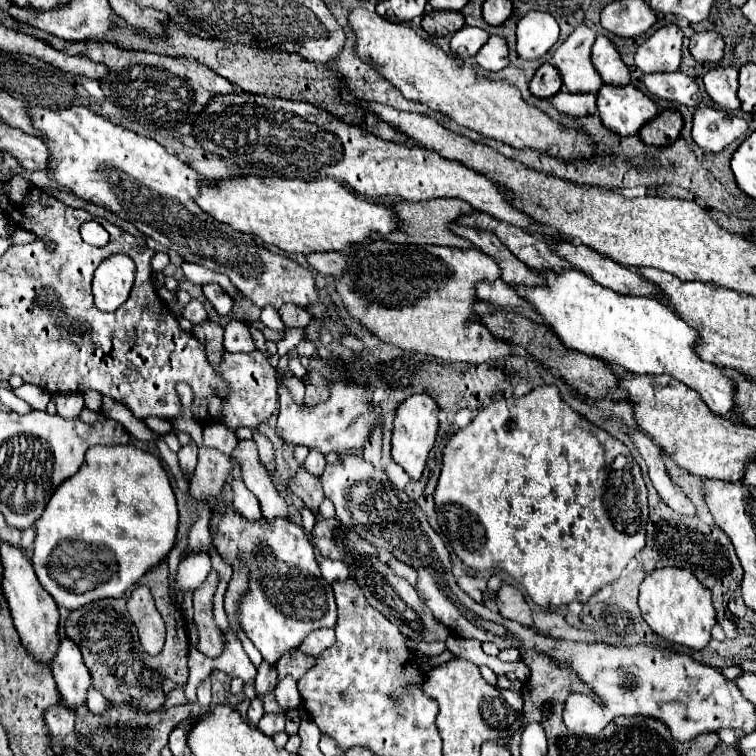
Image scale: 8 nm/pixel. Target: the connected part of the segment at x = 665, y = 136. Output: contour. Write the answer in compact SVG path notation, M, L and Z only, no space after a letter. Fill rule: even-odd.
M666 108L662 112L658 112L650 122L646 122L638 136L646 142L646 144L654 144L654 146L666 146L670 142L674 142L674 138L678 138L682 130L682 114L674 108Z

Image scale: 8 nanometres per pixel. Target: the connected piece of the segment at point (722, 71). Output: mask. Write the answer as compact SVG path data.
M716 66L704 74L704 88L708 96L724 110L740 108L738 100L738 70L732 66Z

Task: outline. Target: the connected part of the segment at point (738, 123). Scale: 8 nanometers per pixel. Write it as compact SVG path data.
M702 106L694 112L692 138L700 148L708 152L720 152L746 132L748 132L748 122L740 116L708 106Z

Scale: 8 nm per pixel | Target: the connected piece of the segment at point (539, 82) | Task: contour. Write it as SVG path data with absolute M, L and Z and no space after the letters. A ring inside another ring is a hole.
M542 64L534 78L530 80L530 92L538 98L550 98L554 96L562 86L562 80L560 80L560 72L552 66L552 64Z

